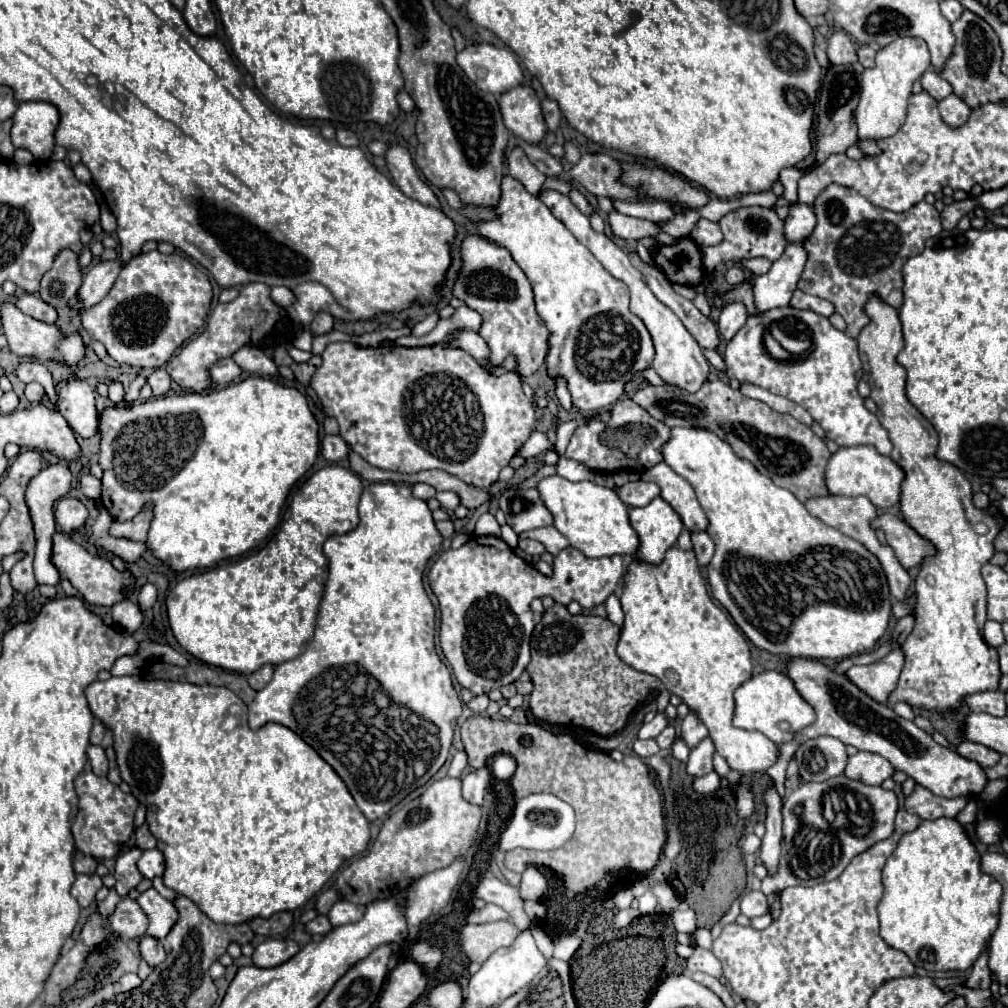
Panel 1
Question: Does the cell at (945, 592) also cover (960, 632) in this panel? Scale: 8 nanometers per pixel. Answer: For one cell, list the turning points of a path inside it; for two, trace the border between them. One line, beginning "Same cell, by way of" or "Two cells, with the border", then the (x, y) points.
Same cell, by way of (942, 625), (949, 639)

